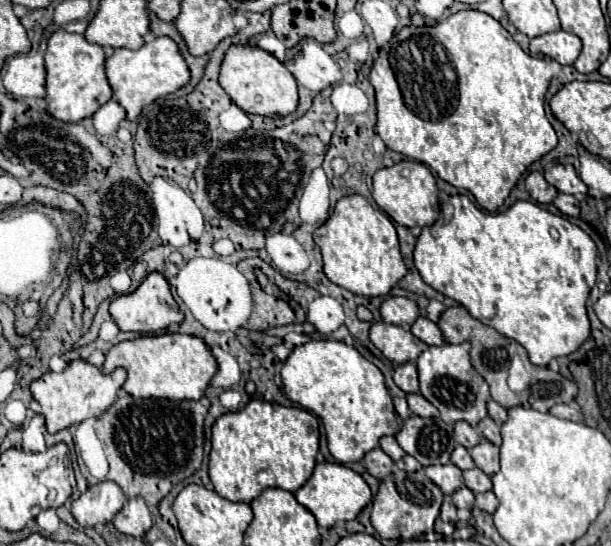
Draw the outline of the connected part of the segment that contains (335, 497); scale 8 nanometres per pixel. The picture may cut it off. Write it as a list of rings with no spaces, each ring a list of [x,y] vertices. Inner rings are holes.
[[[322,462],[316,464],[310,480],[296,492],[296,500],[314,514],[318,526],[332,528],[336,522],[354,520],[360,514],[360,510],[372,500],[372,494],[358,472],[338,462]]]

